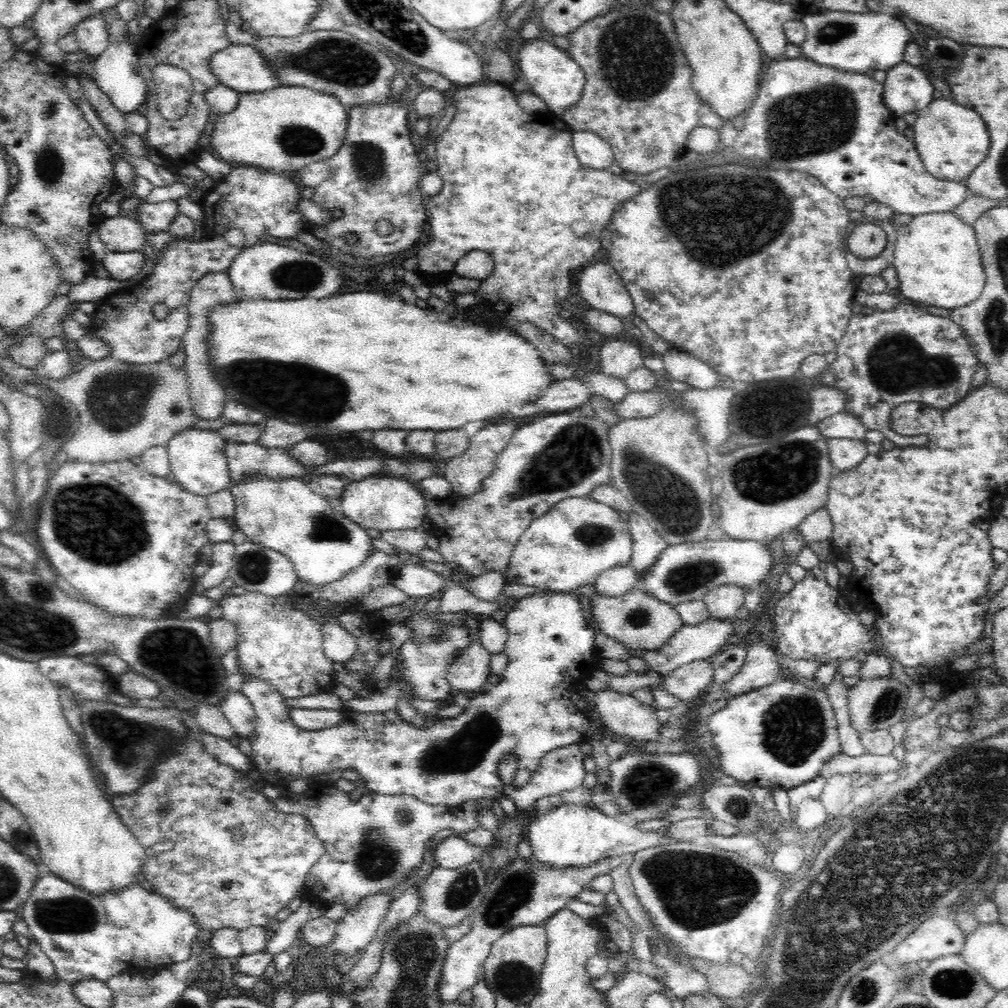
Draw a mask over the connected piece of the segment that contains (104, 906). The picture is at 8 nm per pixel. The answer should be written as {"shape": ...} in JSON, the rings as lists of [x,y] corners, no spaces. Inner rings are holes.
{"shape":[[[49,872],[42,874],[36,887],[30,892],[22,908],[22,918],[41,950],[52,961],[58,979],[72,984],[80,980],[104,982],[122,973],[138,974],[140,968],[144,968],[146,964],[158,966],[184,962],[190,958],[196,936],[202,930],[196,923],[196,918],[188,911],[174,907],[167,898],[162,898],[138,884],[130,884],[124,890],[94,894]]]}

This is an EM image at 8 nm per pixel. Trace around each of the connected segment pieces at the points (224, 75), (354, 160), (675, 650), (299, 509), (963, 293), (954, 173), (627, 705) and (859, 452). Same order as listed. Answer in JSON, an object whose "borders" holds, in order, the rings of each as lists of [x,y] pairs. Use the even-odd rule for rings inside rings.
{"borders":[[[[232,43],[230,46],[226,46],[224,50],[218,50],[210,58],[210,67],[212,67],[214,75],[220,79],[220,84],[230,87],[239,93],[264,92],[264,90],[280,87],[276,69],[272,69],[266,63],[264,55],[256,47],[249,44]]],[[[392,97],[386,104],[366,104],[366,106],[354,106],[348,108],[348,128],[346,138],[340,150],[327,159],[330,168],[330,176],[315,186],[315,193],[311,196],[311,201],[320,205],[322,210],[332,212],[340,209],[343,215],[334,217],[325,224],[328,238],[324,238],[324,243],[332,249],[341,250],[344,254],[352,256],[364,256],[364,258],[386,258],[392,254],[400,252],[410,252],[418,246],[420,240],[420,230],[426,222],[425,196],[419,189],[420,176],[418,154],[410,141],[410,131],[408,131],[408,109],[405,100],[395,103]],[[380,220],[386,220],[392,224],[392,233],[387,236],[380,236],[376,231],[375,224]],[[356,232],[360,236],[358,244],[346,244],[344,234]]],[[[710,617],[708,620],[704,620],[702,624],[682,625],[678,632],[667,640],[668,642],[665,646],[662,646],[662,649],[644,651],[643,654],[638,654],[638,656],[642,656],[642,660],[646,662],[650,671],[668,676],[670,672],[674,672],[676,668],[680,668],[684,664],[714,656],[718,657],[720,649],[725,646],[728,636],[734,634],[734,628],[733,618],[718,620]]],[[[250,474],[240,482],[231,480],[228,491],[232,491],[236,502],[233,517],[237,530],[247,536],[246,540],[258,542],[288,557],[302,582],[314,586],[336,582],[364,564],[374,550],[365,528],[334,512],[316,487],[307,485],[302,479],[264,478]]],[[[930,212],[920,214],[905,226],[898,226],[898,238],[894,250],[893,266],[900,280],[898,295],[905,301],[920,306],[937,306],[940,308],[956,309],[976,302],[986,286],[986,273],[982,266],[982,257],[976,238],[975,227],[964,223],[953,212]]],[[[952,98],[934,99],[924,109],[918,110],[917,115],[913,126],[915,147],[926,171],[932,176],[940,180],[960,182],[966,180],[987,158],[991,138],[984,119],[974,109],[956,104]]],[[[612,689],[601,690],[591,694],[588,704],[599,712],[604,724],[620,736],[651,742],[661,737],[657,709],[643,704],[632,695]]],[[[828,438],[827,442],[832,468],[836,473],[855,469],[868,456],[865,441]]]]}

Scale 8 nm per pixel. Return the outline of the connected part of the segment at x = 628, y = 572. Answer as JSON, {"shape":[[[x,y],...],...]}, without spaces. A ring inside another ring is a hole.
{"shape":[[[632,565],[614,566],[600,573],[593,585],[595,594],[618,597],[639,587],[639,576]]]}

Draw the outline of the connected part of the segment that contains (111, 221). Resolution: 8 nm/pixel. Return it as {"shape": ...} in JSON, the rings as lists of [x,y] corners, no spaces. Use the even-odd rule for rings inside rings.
{"shape":[[[128,216],[105,217],[98,225],[99,238],[106,250],[116,253],[142,251],[146,244],[146,233],[140,221]]]}

